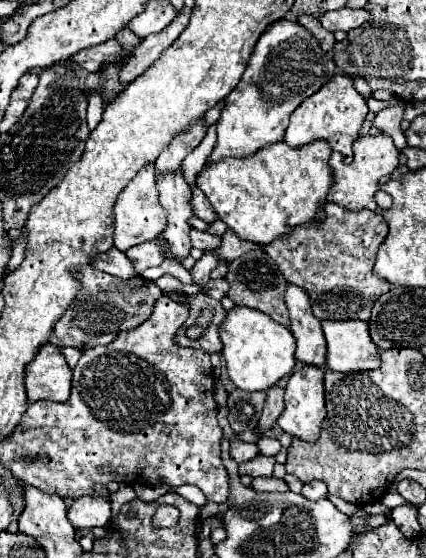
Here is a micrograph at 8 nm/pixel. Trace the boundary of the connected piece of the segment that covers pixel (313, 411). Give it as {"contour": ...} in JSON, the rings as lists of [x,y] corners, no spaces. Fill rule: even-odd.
{"contour":[[[302,365],[296,369],[286,385],[286,395],[284,395],[284,411],[278,417],[278,425],[292,433],[294,437],[306,439],[306,441],[316,441],[320,433],[320,423],[326,417],[326,407],[324,407],[324,371],[316,365]]]}

